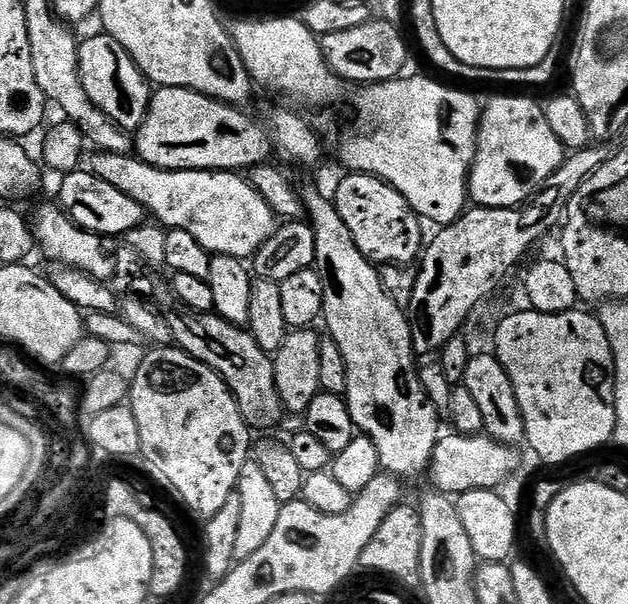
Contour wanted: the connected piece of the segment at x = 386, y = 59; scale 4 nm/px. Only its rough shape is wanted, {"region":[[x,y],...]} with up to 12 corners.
{"region":[[372,17],[321,36],[330,70],[347,84],[405,72],[406,39]]}

